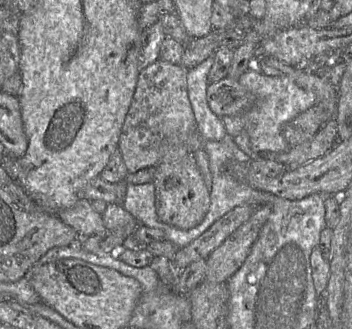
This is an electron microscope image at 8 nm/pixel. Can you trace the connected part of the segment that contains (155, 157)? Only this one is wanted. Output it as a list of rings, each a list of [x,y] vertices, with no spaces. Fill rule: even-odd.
[[[161,58],[140,70],[118,142],[128,173],[156,166],[173,145],[184,145],[191,152],[204,149],[205,141],[197,130],[188,98],[187,73],[188,69],[184,66]]]

